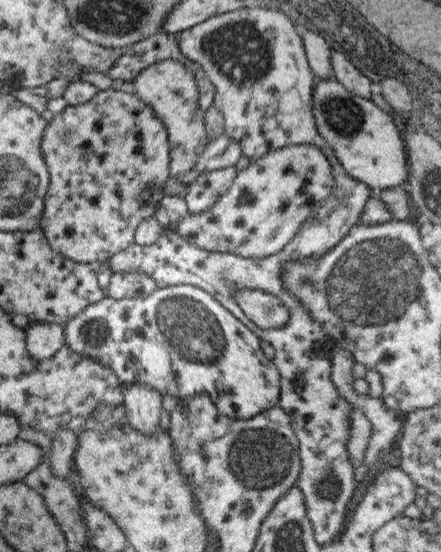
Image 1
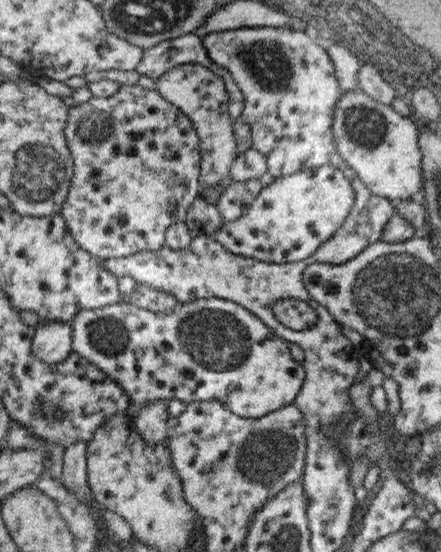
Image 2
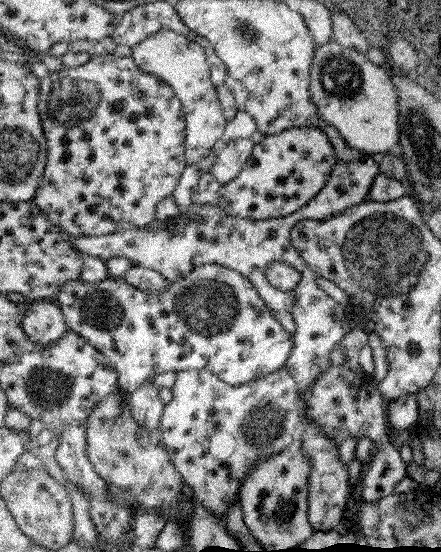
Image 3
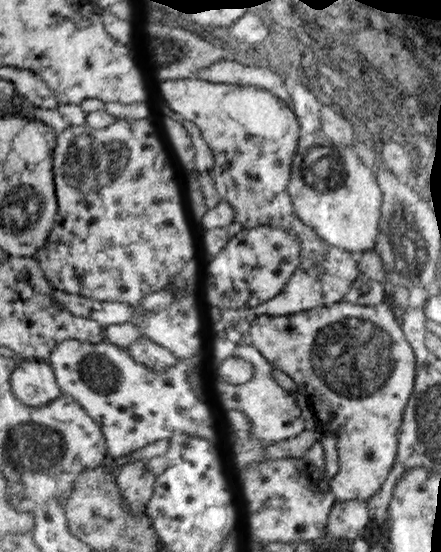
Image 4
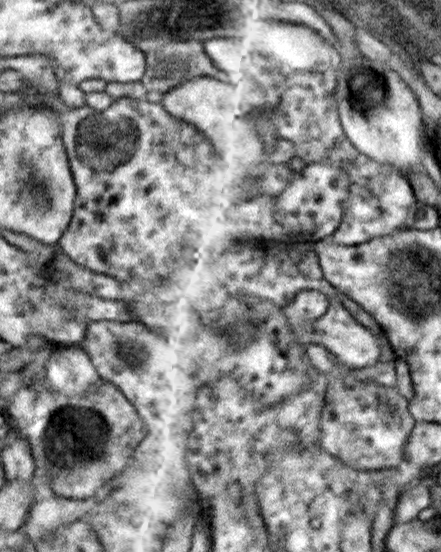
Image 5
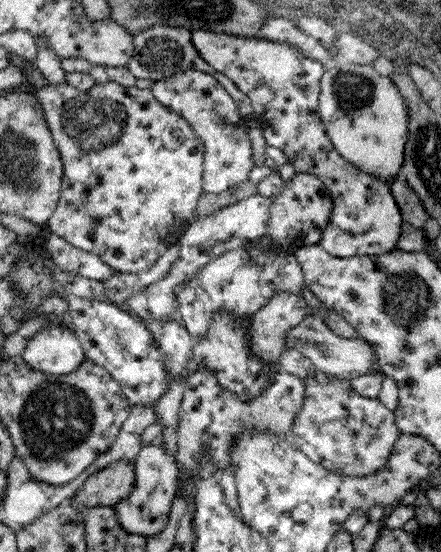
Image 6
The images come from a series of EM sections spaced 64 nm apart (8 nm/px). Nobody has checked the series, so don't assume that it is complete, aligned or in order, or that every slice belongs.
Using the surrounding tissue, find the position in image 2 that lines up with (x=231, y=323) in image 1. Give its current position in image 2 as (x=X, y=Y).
(x=259, y=329)

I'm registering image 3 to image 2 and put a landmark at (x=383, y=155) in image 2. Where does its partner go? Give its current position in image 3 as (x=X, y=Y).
(x=364, y=112)

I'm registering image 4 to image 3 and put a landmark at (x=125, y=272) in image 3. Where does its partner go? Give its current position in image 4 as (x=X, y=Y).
(x=126, y=337)

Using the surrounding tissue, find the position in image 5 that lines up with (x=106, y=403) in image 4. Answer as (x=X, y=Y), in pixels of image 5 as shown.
(x=139, y=382)

